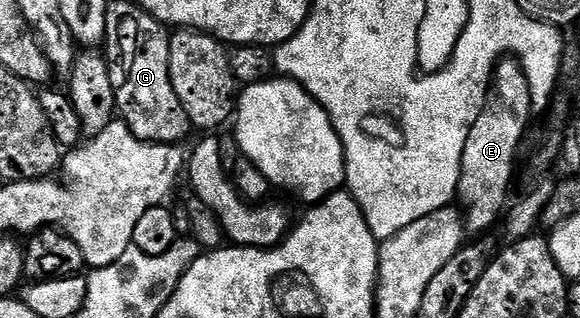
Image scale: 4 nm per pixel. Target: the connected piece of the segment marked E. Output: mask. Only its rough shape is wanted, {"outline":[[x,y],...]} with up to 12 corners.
{"outline":[[515,59],[501,60],[462,151],[458,201],[469,234],[509,204],[534,110]]}

